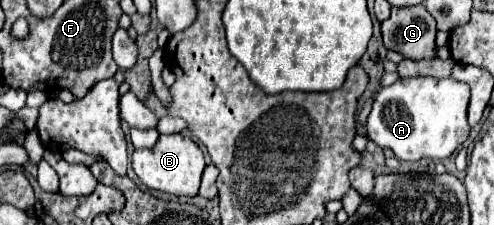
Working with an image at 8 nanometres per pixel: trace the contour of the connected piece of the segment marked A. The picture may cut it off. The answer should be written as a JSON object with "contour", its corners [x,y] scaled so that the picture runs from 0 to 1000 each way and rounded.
{"contour":[[[822,342],[773,396],[753,467],[741,600],[773,662],[789,662],[810,716],[846,716],[854,698],[895,716],[911,698],[951,600],[943,484],[951,387],[915,342]]]}

